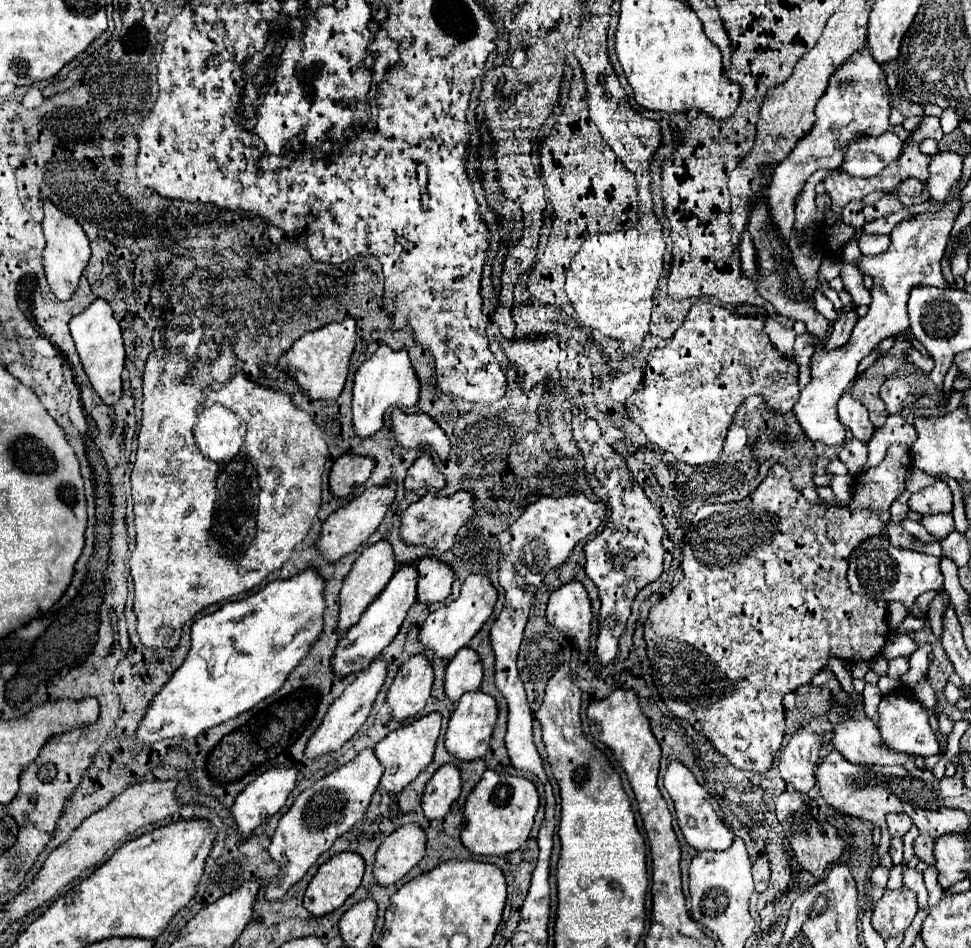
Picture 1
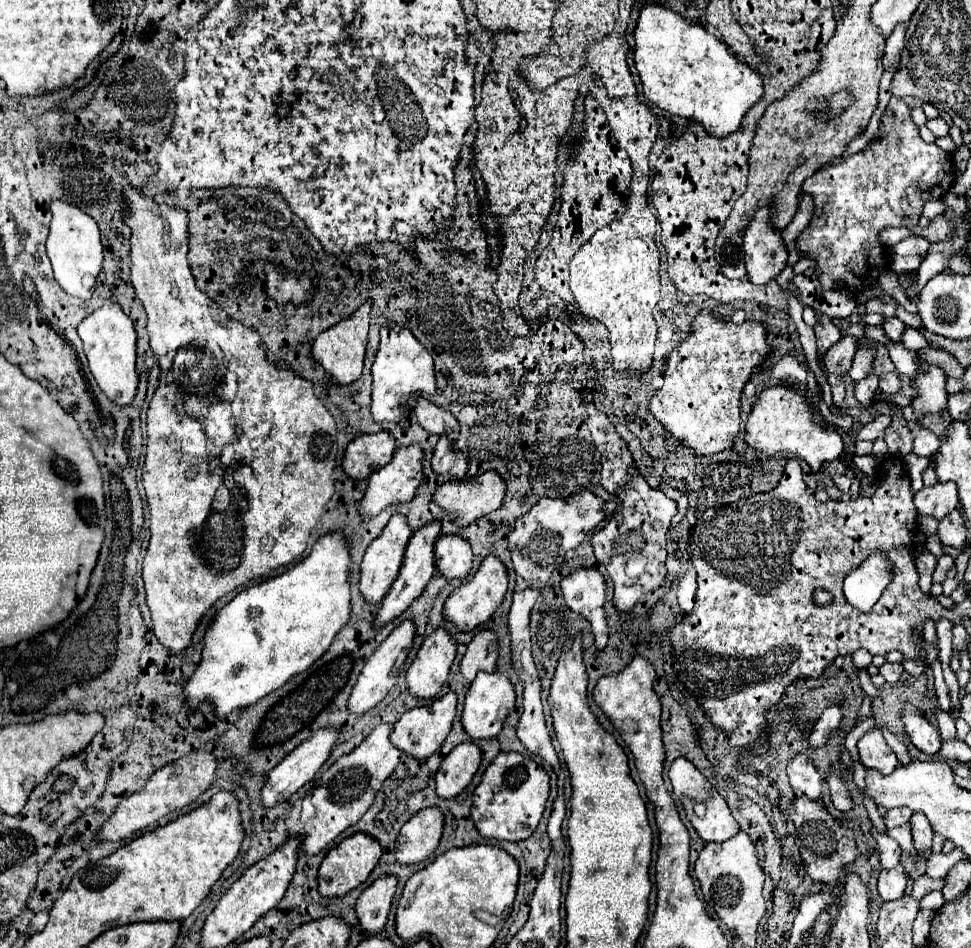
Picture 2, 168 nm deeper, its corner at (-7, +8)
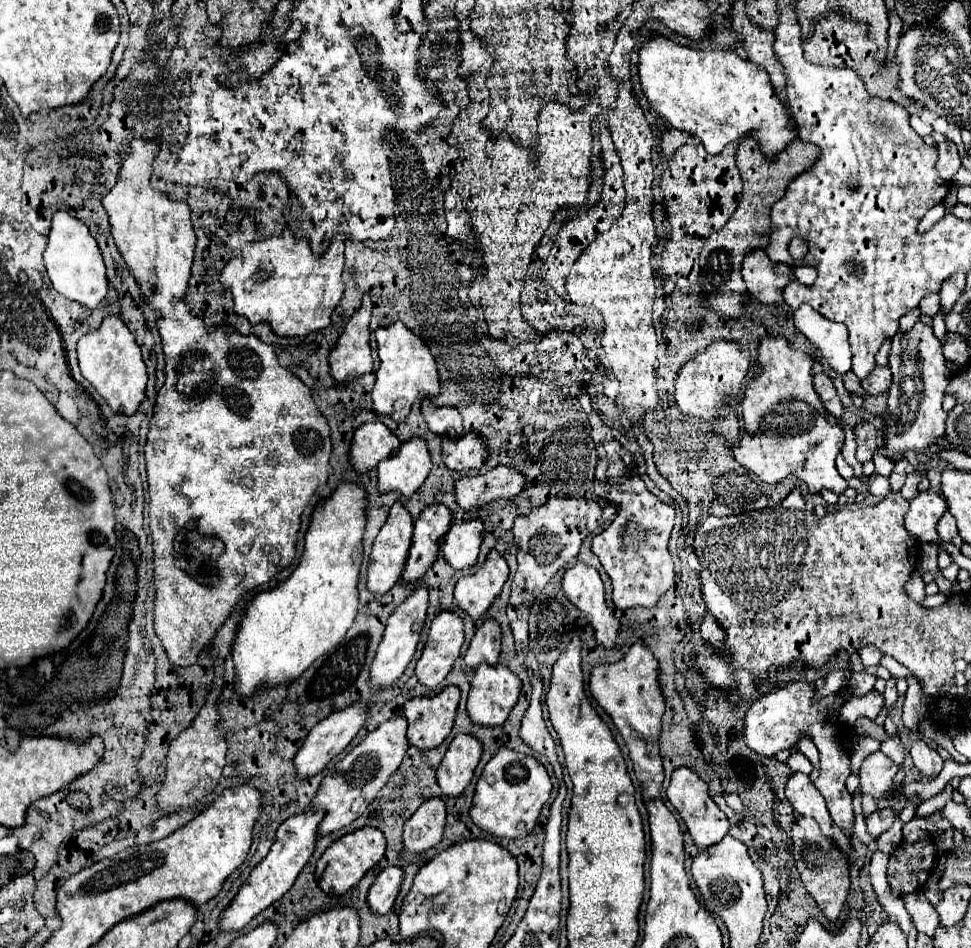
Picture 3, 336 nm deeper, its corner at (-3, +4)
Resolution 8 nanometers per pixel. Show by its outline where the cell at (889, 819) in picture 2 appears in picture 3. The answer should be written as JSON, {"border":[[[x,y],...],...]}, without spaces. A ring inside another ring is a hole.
{"border":[[[882,808],[882,810],[876,810],[870,818],[866,818],[866,824],[868,824],[868,834],[878,838],[882,832],[886,832],[894,820],[898,818],[898,812],[894,808]]]}

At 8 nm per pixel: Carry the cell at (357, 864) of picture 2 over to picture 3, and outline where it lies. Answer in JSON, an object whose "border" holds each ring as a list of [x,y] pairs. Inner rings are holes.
{"border":[[[366,826],[366,828],[354,830],[354,832],[346,834],[346,836],[342,836],[340,840],[336,840],[320,856],[320,860],[316,864],[316,880],[318,880],[318,886],[326,894],[334,894],[334,896],[344,894],[346,890],[350,890],[352,886],[356,886],[362,880],[362,876],[372,866],[376,866],[382,860],[384,850],[386,850],[386,840],[384,840],[384,834],[378,828]]]}

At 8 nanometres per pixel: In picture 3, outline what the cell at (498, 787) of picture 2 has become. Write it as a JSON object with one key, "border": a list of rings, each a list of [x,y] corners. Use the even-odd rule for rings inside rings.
{"border":[[[502,746],[498,754],[484,766],[482,776],[476,782],[470,816],[476,826],[492,836],[512,840],[526,838],[534,830],[540,810],[550,798],[550,790],[552,782],[548,778],[548,772],[536,758],[512,752]]]}

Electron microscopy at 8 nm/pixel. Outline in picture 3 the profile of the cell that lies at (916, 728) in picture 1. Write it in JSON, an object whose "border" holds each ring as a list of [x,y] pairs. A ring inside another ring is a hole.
{"border":[[[916,740],[916,742],[912,744],[910,756],[912,756],[914,766],[916,766],[922,774],[926,774],[926,776],[938,776],[938,774],[940,774],[944,760],[942,760],[940,754],[938,754],[930,744],[926,744],[924,740]]]}

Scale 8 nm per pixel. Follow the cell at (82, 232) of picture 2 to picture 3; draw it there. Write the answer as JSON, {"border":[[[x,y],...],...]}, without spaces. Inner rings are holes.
{"border":[[[58,210],[52,218],[48,244],[44,250],[44,266],[48,270],[52,286],[68,300],[80,302],[86,308],[96,308],[100,300],[106,296],[108,280],[104,274],[106,268],[102,262],[100,248],[92,238],[88,226],[64,210]]]}

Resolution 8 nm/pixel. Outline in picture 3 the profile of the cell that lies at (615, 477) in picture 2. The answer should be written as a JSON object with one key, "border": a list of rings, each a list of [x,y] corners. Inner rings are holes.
{"border":[[[598,416],[592,418],[590,424],[598,452],[594,490],[600,498],[622,506],[618,508],[614,522],[592,538],[592,552],[600,558],[606,574],[612,580],[612,600],[616,608],[650,608],[674,584],[674,566],[668,552],[668,538],[674,526],[676,511],[672,506],[660,502],[652,492],[648,492],[642,478],[638,478],[630,452],[612,436],[610,428],[600,422]]]}

